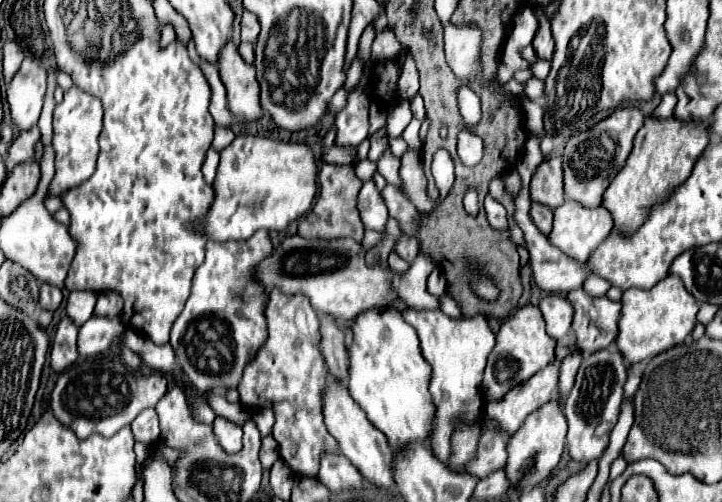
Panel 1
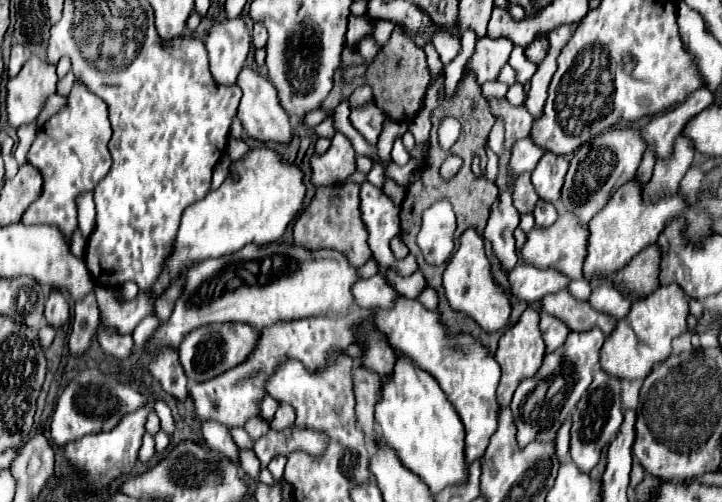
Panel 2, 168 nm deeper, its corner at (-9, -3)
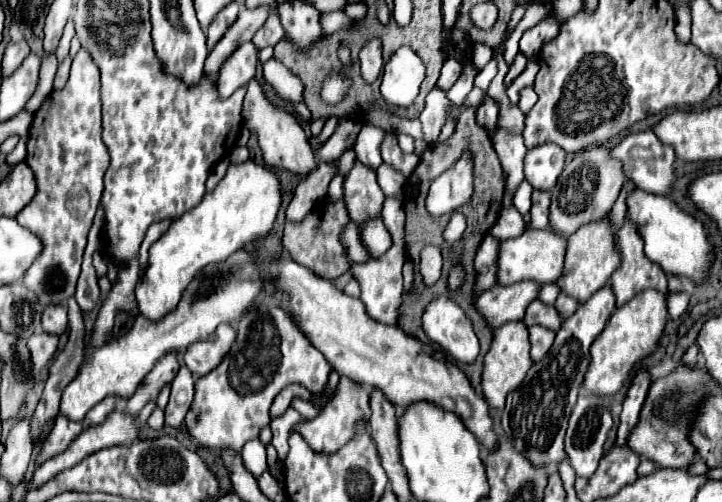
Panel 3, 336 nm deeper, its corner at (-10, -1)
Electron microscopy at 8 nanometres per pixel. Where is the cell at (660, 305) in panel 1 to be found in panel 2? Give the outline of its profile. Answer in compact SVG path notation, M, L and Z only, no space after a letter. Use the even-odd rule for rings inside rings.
M678 284L660 286L650 296L636 300L630 308L630 314L618 320L616 330L604 342L600 354L602 368L612 376L620 376L622 380L646 378L656 362L662 362L670 356L672 340L688 330L688 316L690 304Z

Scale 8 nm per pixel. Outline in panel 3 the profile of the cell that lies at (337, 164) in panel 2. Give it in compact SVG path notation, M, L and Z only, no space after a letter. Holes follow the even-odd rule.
M319 162L319 168L311 172L303 182L299 182L299 186L295 188L293 200L289 202L285 212L287 220L301 222L307 214L311 214L311 210L315 210L315 206L319 206L319 202L325 200L327 186L333 176L335 166L331 162Z

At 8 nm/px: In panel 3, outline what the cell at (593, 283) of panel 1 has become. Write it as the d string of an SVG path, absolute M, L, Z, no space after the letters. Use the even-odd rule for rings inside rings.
M543 284L537 298L539 298L543 304L551 306L551 304L557 300L557 296L559 296L559 290L557 290L557 288L559 288L557 284Z

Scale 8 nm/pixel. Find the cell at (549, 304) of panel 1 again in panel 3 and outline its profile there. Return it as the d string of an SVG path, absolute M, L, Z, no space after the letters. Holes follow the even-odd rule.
M531 326L529 328L529 342L531 342L531 360L533 360L533 364L543 360L543 356L551 348L553 340L555 340L555 332L551 332L547 328L541 328L541 326Z

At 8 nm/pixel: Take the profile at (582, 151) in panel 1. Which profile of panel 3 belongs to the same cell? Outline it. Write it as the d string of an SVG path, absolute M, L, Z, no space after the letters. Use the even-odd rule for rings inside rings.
M593 146L585 152L575 154L563 168L555 190L551 192L551 208L549 208L549 228L555 234L571 236L583 224L597 222L605 218L605 214L615 204L621 188L625 184L625 176L619 162L609 160L609 148Z

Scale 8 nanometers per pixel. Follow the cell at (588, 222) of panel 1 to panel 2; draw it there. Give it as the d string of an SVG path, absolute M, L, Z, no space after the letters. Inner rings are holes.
M562 212L560 218L552 226L532 228L528 232L528 240L526 240L524 248L520 250L520 254L522 254L524 262L530 262L538 268L554 266L560 272L564 272L568 278L580 280L582 278L582 260L586 260L586 240L588 240L586 224L582 224L578 220L578 216L570 216L570 212Z

